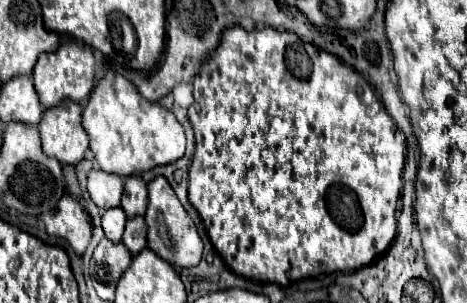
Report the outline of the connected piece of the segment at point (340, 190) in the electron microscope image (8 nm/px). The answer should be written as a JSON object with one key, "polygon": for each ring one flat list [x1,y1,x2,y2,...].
{"polygon":[[240,26,230,28,226,36,222,36,220,46,206,60,200,74,194,78,194,104,188,108,188,116,196,134,196,152,190,166,190,182,188,182,188,200,198,210,208,236,226,262,226,266,244,278,258,282,274,282,278,286,288,286,290,282,312,278,318,274,330,272,352,272,372,264,380,258,398,234,396,208,402,190,402,172,406,160,406,136,396,128,386,108,378,98,374,98,372,86,346,64,342,64,334,54,300,40,296,34,280,32,274,28,262,30,244,30]]}

